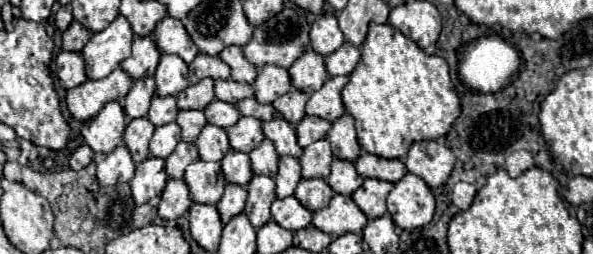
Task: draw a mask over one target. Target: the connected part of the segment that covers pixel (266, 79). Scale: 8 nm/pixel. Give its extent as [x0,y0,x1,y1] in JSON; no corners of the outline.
[255,64,291,104]

